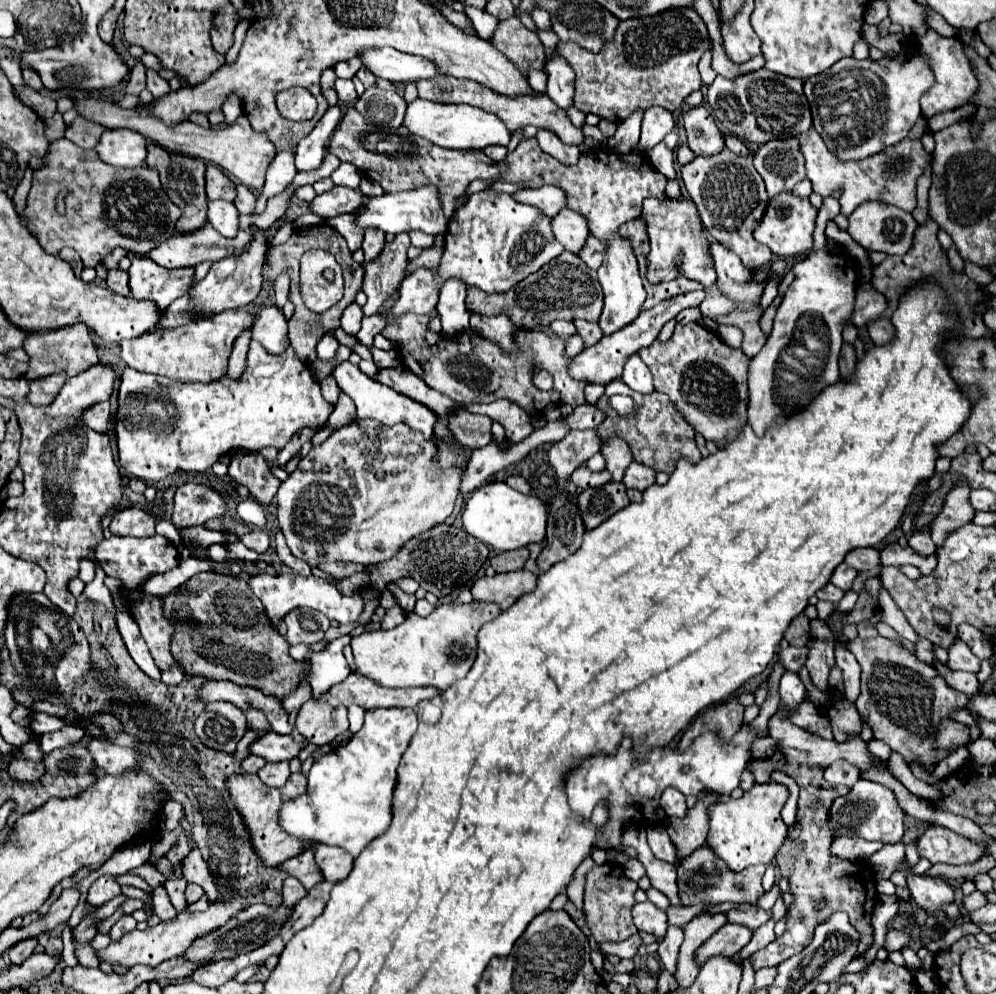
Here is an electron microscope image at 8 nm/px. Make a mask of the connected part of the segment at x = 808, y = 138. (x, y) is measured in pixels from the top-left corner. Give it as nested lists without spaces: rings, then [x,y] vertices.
[[[809,130],[799,136],[801,142],[801,154],[805,158],[807,178],[813,182],[813,192],[825,196],[831,196],[835,190],[841,190],[839,202],[841,202],[841,214],[851,214],[859,204],[867,200],[879,200],[897,208],[903,208],[907,212],[913,212],[917,206],[917,180],[923,176],[925,168],[931,166],[931,154],[925,152],[921,140],[905,138],[897,146],[889,146],[889,150],[881,154],[873,154],[863,160],[849,160],[841,162],[837,160],[837,154],[829,152],[823,138],[817,134],[817,130]]]

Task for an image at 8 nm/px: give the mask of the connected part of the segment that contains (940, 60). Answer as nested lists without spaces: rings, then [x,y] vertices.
[[[929,30],[925,36],[913,38],[913,44],[929,58],[929,64],[935,74],[935,84],[921,98],[921,108],[923,108],[925,118],[955,110],[955,108],[967,104],[977,94],[979,82],[977,82],[977,76],[973,74],[973,62],[969,62],[969,56],[965,54],[965,46],[959,38],[943,38],[937,32]]]

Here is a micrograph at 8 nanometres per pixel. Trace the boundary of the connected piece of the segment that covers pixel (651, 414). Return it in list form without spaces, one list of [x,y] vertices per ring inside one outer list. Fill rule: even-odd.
[[[615,378],[613,382],[605,384],[605,394],[599,398],[597,406],[601,406],[601,410],[605,410],[605,422],[601,422],[601,426],[597,428],[601,444],[605,444],[613,436],[623,438],[629,444],[635,462],[645,464],[645,466],[653,468],[655,472],[671,474],[675,470],[675,462],[679,462],[681,458],[687,458],[693,464],[697,464],[701,460],[701,452],[695,444],[695,430],[689,426],[689,422],[685,422],[685,418],[673,406],[673,402],[667,394],[661,394],[657,390],[653,394],[637,394],[635,390],[629,390],[629,386],[625,386],[625,382],[621,378]],[[613,394],[631,396],[635,400],[637,416],[619,418],[609,406],[609,398]]]

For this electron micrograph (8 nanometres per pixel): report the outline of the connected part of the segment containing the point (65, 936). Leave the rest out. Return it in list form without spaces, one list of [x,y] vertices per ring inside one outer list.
[[[66,924],[61,936],[64,947],[61,952],[60,961],[57,967],[54,969],[57,970],[57,968],[61,968],[61,974],[67,966],[75,966],[76,964],[78,964],[78,959],[75,956],[74,945],[71,937],[71,929],[68,924]]]

